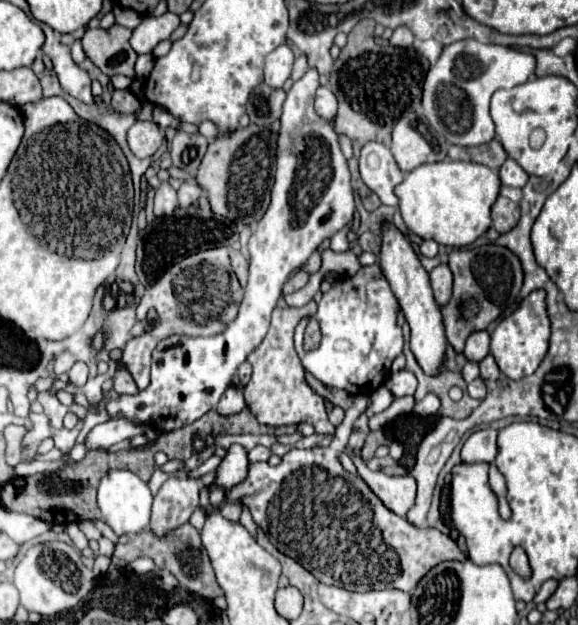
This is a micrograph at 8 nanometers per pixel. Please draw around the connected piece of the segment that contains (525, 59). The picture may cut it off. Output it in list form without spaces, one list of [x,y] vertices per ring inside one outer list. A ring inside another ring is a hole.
[[[474,39],[456,41],[444,47],[440,59],[430,67],[422,107],[432,129],[452,145],[484,145],[494,139],[494,123],[490,117],[490,97],[496,89],[516,87],[526,83],[534,73],[536,59],[530,53],[522,53],[502,45],[482,45]]]

